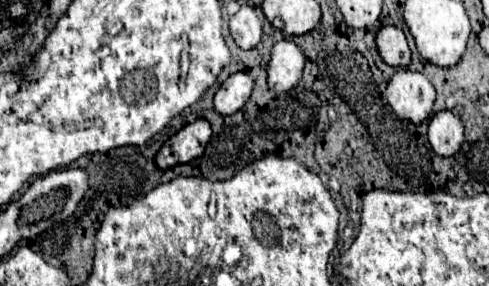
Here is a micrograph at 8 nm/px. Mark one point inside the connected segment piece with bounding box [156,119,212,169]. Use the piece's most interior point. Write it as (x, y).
(187, 144)

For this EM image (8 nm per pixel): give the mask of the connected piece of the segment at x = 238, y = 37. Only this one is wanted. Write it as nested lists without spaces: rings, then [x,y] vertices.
[[[242,3],[240,11],[230,17],[230,35],[240,49],[254,49],[262,41],[262,21],[246,3]]]

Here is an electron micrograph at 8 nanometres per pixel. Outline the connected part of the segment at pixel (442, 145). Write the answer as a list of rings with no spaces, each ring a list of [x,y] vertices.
[[[450,111],[436,113],[428,127],[428,141],[434,153],[442,157],[452,157],[464,143],[464,125],[460,117]]]

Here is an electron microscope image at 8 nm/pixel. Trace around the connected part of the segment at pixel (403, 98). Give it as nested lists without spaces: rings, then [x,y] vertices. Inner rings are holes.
[[[398,69],[386,87],[386,99],[400,119],[420,125],[432,113],[436,89],[422,73]]]

